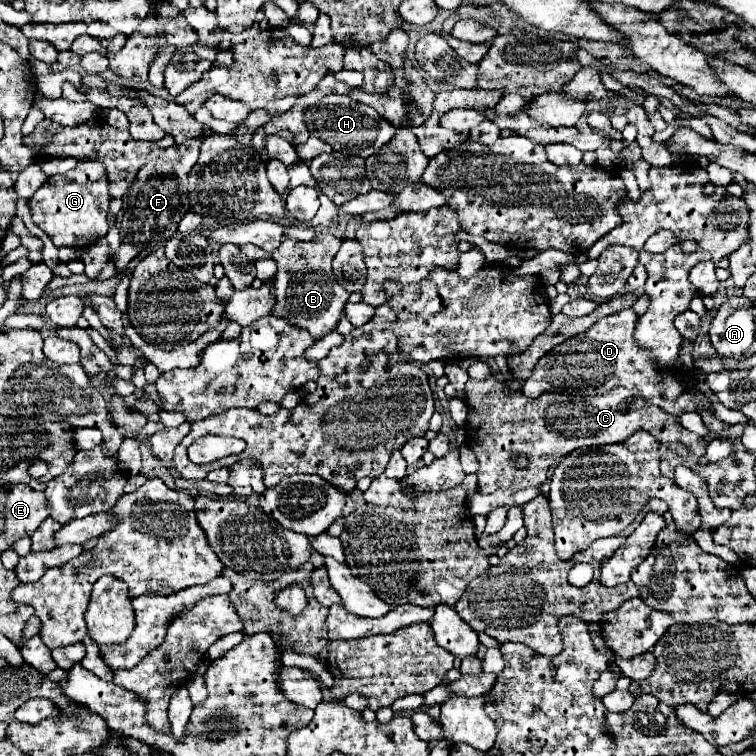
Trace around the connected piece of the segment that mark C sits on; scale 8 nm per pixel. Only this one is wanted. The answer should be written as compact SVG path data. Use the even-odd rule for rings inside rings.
M470 386L464 390L464 402L468 406L466 418L466 442L478 458L478 486L482 494L490 494L498 488L522 490L528 486L538 486L546 482L548 470L556 466L566 454L578 448L602 446L624 442L636 430L646 430L652 436L660 438L660 444L666 446L662 452L662 462L668 464L668 470L662 472L668 478L674 478L672 468L678 462L698 462L698 456L704 454L704 438L686 430L676 416L666 414L662 408L650 404L644 398L632 396L626 388L616 386L608 394L584 398L584 400L560 400L560 394L544 392L538 398L528 398L520 390L516 392L496 392L482 394L474 392ZM672 446L686 446L690 456L678 456ZM512 454L526 454L528 466L516 470Z

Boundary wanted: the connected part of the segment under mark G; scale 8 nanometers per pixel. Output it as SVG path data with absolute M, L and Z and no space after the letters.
M84 162L78 168L62 174L50 176L44 186L40 186L28 200L32 222L54 242L54 246L84 248L96 244L108 232L108 178L106 168L100 162Z

